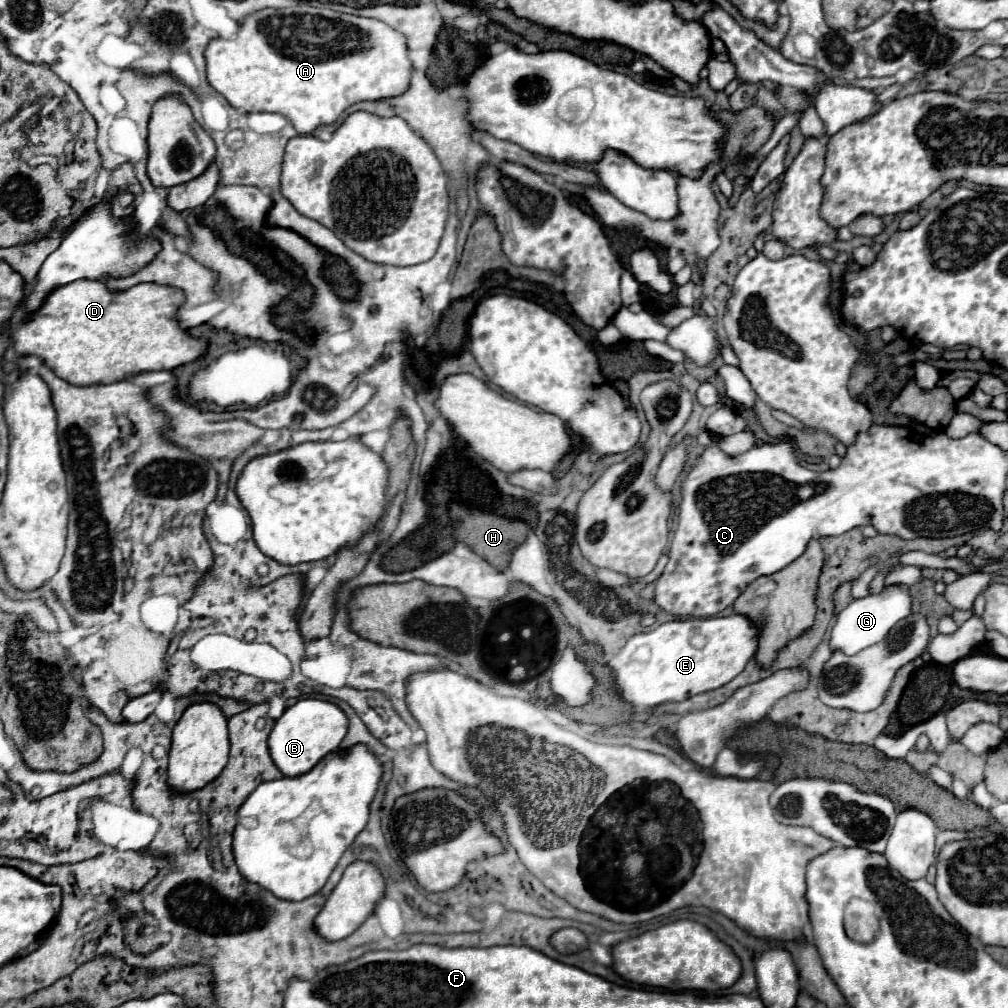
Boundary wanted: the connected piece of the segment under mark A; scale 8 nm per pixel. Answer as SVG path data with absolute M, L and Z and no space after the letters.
M297 3L287 9L263 9L241 21L235 39L213 39L205 49L207 79L235 109L281 113L301 135L313 133L319 125L333 125L341 113L361 101L379 101L405 93L413 63L407 55L405 35L391 29L379 19L365 19L317 9Z

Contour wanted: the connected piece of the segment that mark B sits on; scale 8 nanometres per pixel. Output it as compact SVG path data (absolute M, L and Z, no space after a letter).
M299 699L275 721L275 727L269 735L269 753L283 775L303 775L311 771L327 753L333 753L341 747L347 725L347 715L335 703L323 699Z

